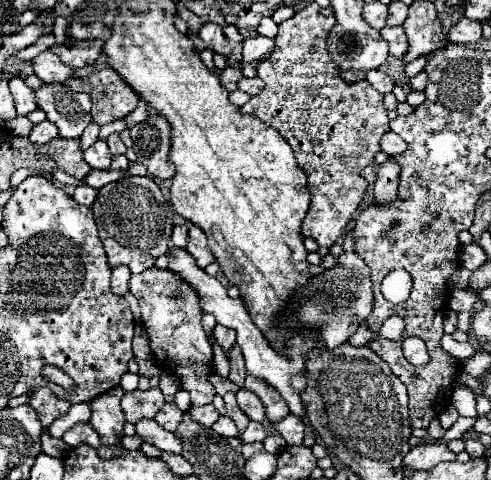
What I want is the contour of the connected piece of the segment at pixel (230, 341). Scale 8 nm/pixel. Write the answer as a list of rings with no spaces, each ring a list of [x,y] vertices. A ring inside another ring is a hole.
[[[216,324],[216,328],[214,328],[214,338],[216,338],[218,346],[222,348],[222,352],[228,356],[228,350],[236,344],[236,332],[234,332],[234,330],[228,330],[228,328],[220,326],[220,324]]]

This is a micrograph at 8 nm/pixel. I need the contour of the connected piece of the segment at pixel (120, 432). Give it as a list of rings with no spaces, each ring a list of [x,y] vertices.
[[[118,386],[110,392],[104,392],[96,396],[96,400],[90,402],[92,414],[88,424],[98,432],[100,442],[104,446],[122,446],[122,436],[124,436],[124,412],[120,408],[120,400],[124,396],[124,390]]]

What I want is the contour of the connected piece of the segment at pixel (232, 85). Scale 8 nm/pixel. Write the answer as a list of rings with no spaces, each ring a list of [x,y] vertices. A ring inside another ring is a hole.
[[[226,67],[219,75],[221,84],[224,84],[224,88],[229,92],[237,90],[238,81],[242,77],[241,71],[234,67]]]

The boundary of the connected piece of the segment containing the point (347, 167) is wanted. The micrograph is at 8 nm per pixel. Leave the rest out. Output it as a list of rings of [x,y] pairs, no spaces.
[[[316,2],[282,22],[274,38],[274,52],[258,64],[264,90],[240,108],[276,128],[292,146],[298,166],[310,178],[312,203],[302,223],[302,234],[326,248],[336,244],[356,212],[368,188],[360,172],[374,162],[376,152],[380,152],[378,142],[390,130],[388,110],[382,104],[384,96],[366,80],[346,84],[338,76],[340,70],[326,50],[326,38],[334,24],[332,8],[324,10]]]

